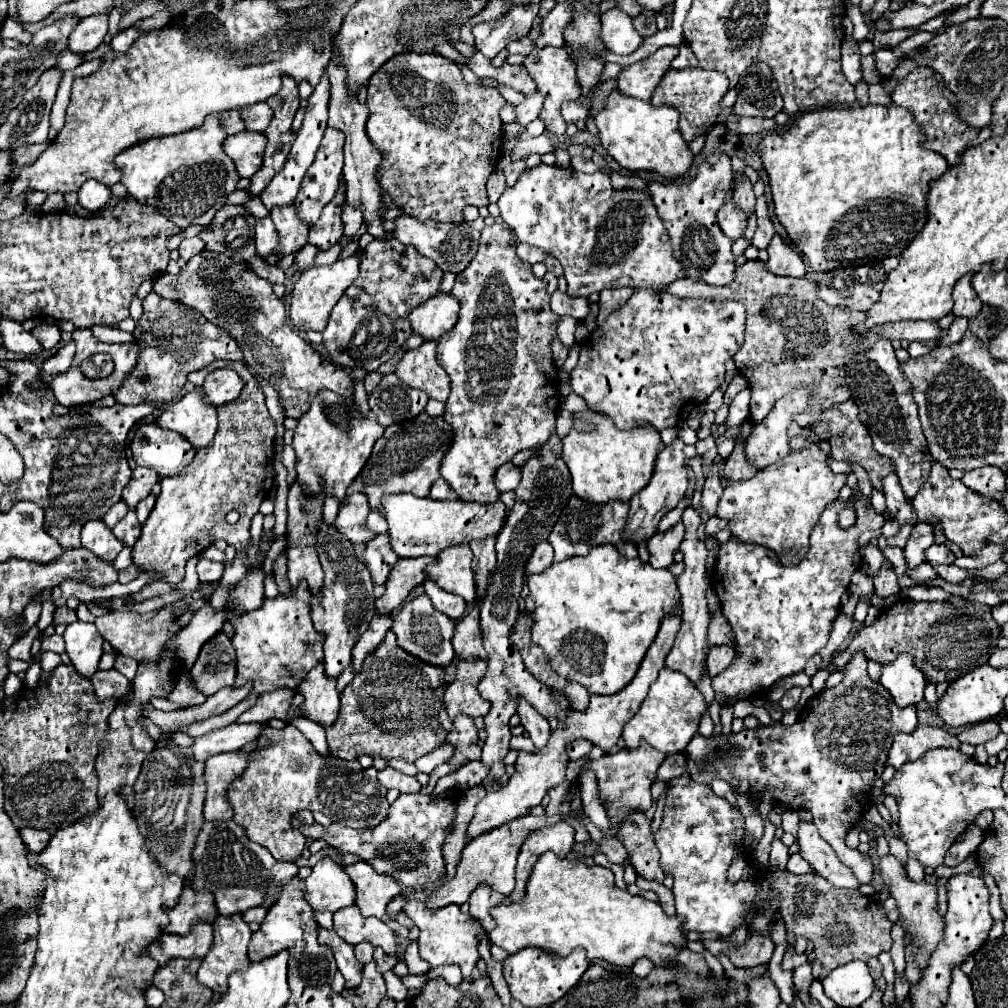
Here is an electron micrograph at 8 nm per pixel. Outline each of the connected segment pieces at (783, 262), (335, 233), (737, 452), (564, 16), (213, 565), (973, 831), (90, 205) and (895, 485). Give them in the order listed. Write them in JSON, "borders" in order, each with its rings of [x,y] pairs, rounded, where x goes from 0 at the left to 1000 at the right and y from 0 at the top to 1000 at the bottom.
{"borders":[[[[768,232],[766,240],[762,242],[764,258],[760,260],[764,270],[770,274],[790,274],[796,276],[800,272],[800,264],[792,250],[788,250],[786,244],[782,244],[772,232]]],[[[337,179],[337,187],[335,187],[333,194],[321,204],[315,220],[308,226],[306,240],[319,246],[319,248],[325,248],[327,244],[331,244],[337,238],[337,234],[341,232],[339,218],[337,218],[339,204],[343,202],[341,188],[343,188],[343,183],[341,183],[341,179]]],[[[732,437],[732,440],[728,442],[728,448],[720,454],[718,464],[716,464],[718,472],[724,476],[736,476],[736,474],[744,474],[748,472],[752,466],[742,458],[740,448],[738,448],[738,438]]],[[[556,2],[538,22],[538,36],[534,38],[534,48],[540,46],[560,46],[560,30],[569,18],[567,2]]],[[[204,554],[196,556],[196,562],[194,562],[198,577],[216,577],[220,571],[220,565],[222,565],[220,558],[210,558]]],[[[962,817],[962,821],[958,821],[958,825],[956,825],[956,827],[942,839],[942,843],[938,845],[937,857],[942,859],[942,861],[950,859],[960,847],[968,845],[968,841],[970,841],[972,835],[974,835],[974,829],[976,829],[976,825],[974,825],[972,821],[968,821],[966,817]]],[[[85,179],[85,181],[81,183],[81,190],[77,188],[77,200],[79,200],[85,208],[89,208],[89,210],[103,206],[105,200],[109,198],[109,194],[111,194],[109,185],[101,183],[101,181],[97,181],[97,179]]],[[[883,468],[879,474],[875,474],[875,486],[877,486],[877,492],[879,492],[879,502],[881,502],[881,506],[885,508],[887,516],[891,520],[905,520],[905,522],[911,520],[911,516],[907,516],[903,498],[895,490],[891,472],[887,468]]]]}

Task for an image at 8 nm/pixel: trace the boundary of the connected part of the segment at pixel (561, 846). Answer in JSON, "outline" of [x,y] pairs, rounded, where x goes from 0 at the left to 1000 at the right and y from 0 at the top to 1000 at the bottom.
{"outline":[[[556,813],[550,819],[538,821],[528,825],[522,835],[516,841],[516,849],[514,849],[514,859],[512,859],[512,881],[506,887],[506,893],[518,893],[518,881],[522,879],[524,873],[524,863],[528,861],[530,853],[538,847],[548,843],[552,849],[562,851],[565,841],[569,837],[569,821]]]}

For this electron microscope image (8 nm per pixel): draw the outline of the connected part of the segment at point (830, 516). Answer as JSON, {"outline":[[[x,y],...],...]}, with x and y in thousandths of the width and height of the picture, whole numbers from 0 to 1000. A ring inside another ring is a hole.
{"outline":[[[847,488],[839,498],[837,496],[827,496],[819,502],[815,508],[812,522],[808,522],[806,532],[804,532],[804,546],[798,552],[798,556],[790,562],[774,562],[770,550],[754,540],[740,540],[730,534],[726,534],[720,540],[714,540],[712,544],[712,558],[710,558],[710,567],[706,569],[706,583],[712,593],[716,593],[716,609],[726,621],[726,627],[730,631],[730,653],[728,657],[716,665],[712,671],[706,673],[706,683],[712,688],[718,688],[720,692],[730,692],[730,690],[752,690],[760,687],[770,675],[798,667],[800,657],[812,649],[823,629],[823,619],[833,607],[833,593],[843,581],[845,569],[853,563],[855,552],[853,552],[853,542],[851,534],[859,526],[873,526],[879,520],[875,510],[869,510],[867,502],[855,488]],[[837,504],[847,504],[851,516],[843,524],[835,524],[831,520],[831,510]]]}

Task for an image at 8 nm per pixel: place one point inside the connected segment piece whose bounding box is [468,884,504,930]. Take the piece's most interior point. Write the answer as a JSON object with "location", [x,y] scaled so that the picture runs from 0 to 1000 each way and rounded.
{"location":[479,891]}

